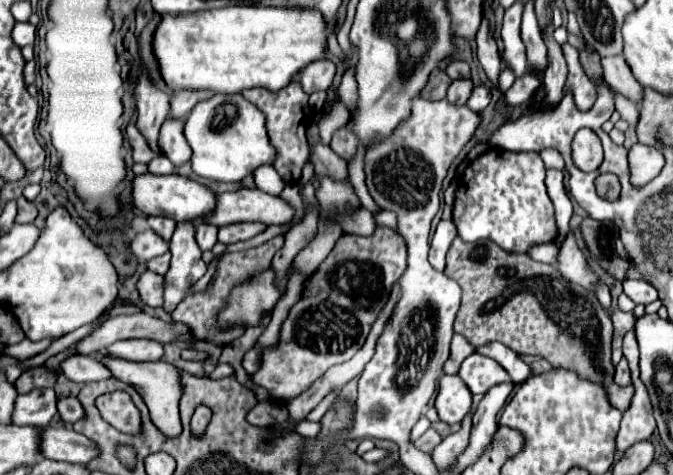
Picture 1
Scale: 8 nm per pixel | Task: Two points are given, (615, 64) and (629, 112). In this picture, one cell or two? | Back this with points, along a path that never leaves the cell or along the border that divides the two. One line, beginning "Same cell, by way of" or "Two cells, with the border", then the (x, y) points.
Two cells, with the border (613, 91), (618, 91), (618, 94), (627, 98), (630, 102), (639, 105)

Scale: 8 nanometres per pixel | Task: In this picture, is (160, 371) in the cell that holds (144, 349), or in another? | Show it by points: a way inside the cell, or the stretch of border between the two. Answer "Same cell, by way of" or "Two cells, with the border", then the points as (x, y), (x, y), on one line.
Two cells, with the border (106, 349), (106, 352), (109, 355), (112, 355), (112, 358), (128, 359), (132, 362), (149, 362), (158, 361), (162, 359)

